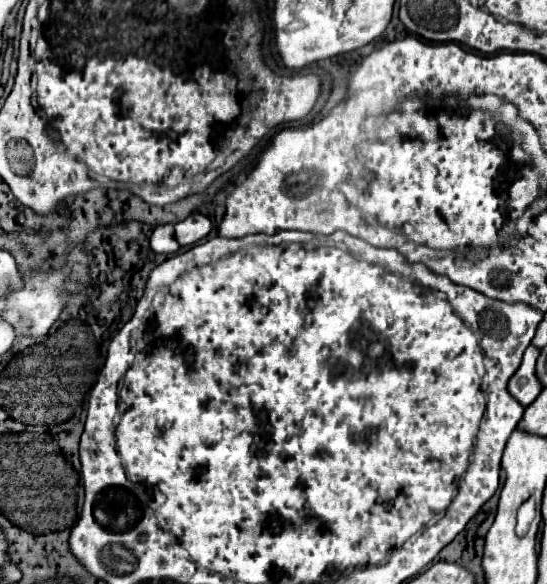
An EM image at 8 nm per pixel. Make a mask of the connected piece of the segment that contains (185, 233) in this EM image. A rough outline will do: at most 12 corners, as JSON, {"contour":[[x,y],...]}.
{"contour":[[193,212],[175,224],[181,246],[195,244],[211,232],[211,220]]}

